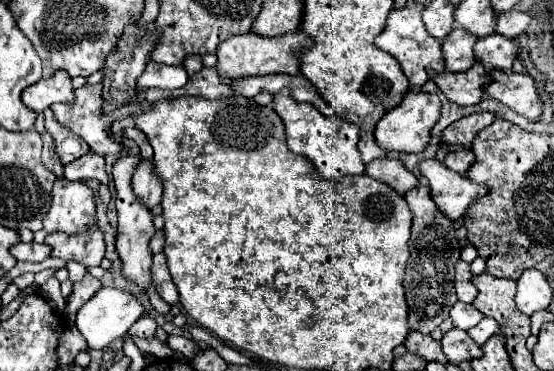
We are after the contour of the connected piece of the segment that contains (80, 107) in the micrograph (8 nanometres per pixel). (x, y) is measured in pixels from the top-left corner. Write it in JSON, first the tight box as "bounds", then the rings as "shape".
{"bounds":[51,82,141,156],"shape":[[[101,82],[93,84],[93,86],[85,84],[83,88],[77,88],[75,90],[75,102],[71,102],[71,104],[53,104],[51,110],[53,110],[55,118],[63,126],[67,126],[71,132],[75,132],[77,136],[81,136],[89,144],[91,152],[99,154],[99,156],[117,156],[121,152],[121,144],[117,144],[111,138],[111,134],[109,134],[111,124],[115,120],[123,120],[125,116],[141,112],[141,108],[139,108],[139,104],[135,100],[129,100],[125,106],[121,106],[121,108],[117,108],[113,112],[103,112],[103,84]]]}

